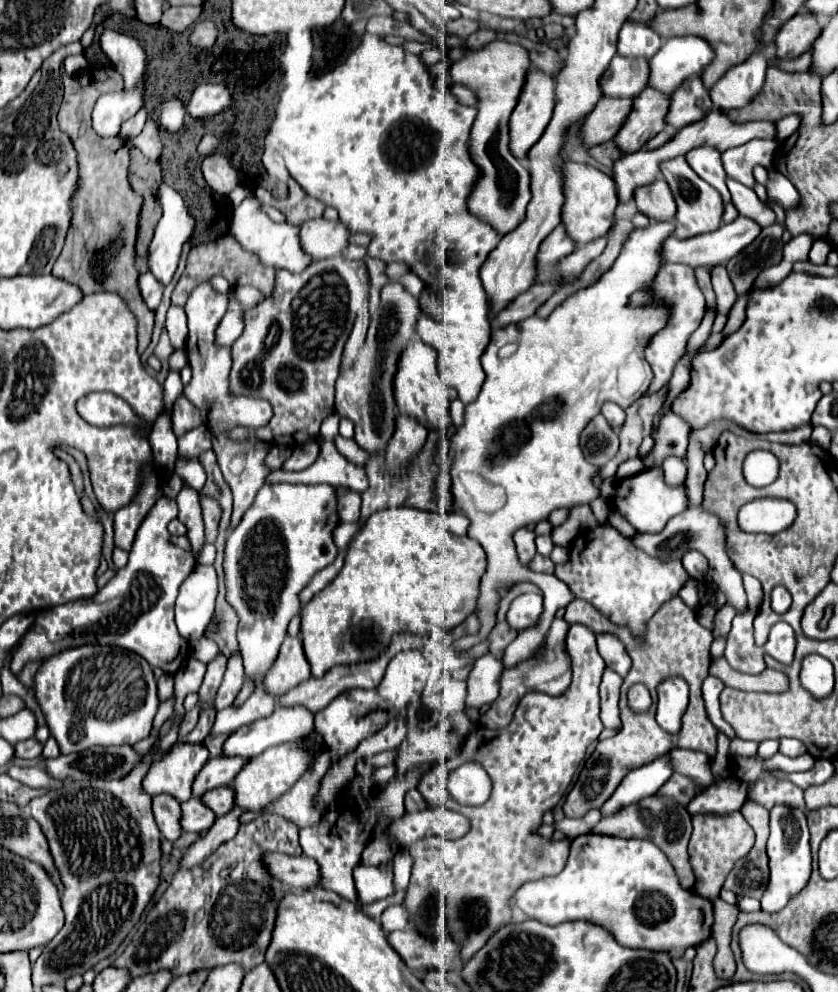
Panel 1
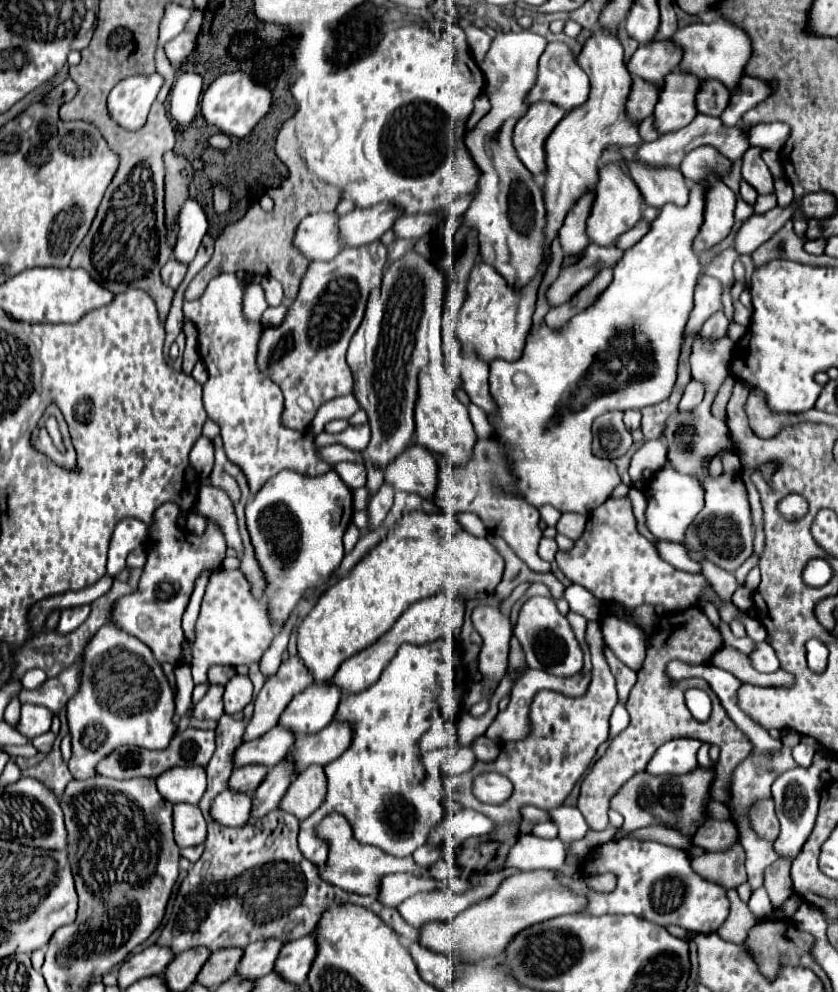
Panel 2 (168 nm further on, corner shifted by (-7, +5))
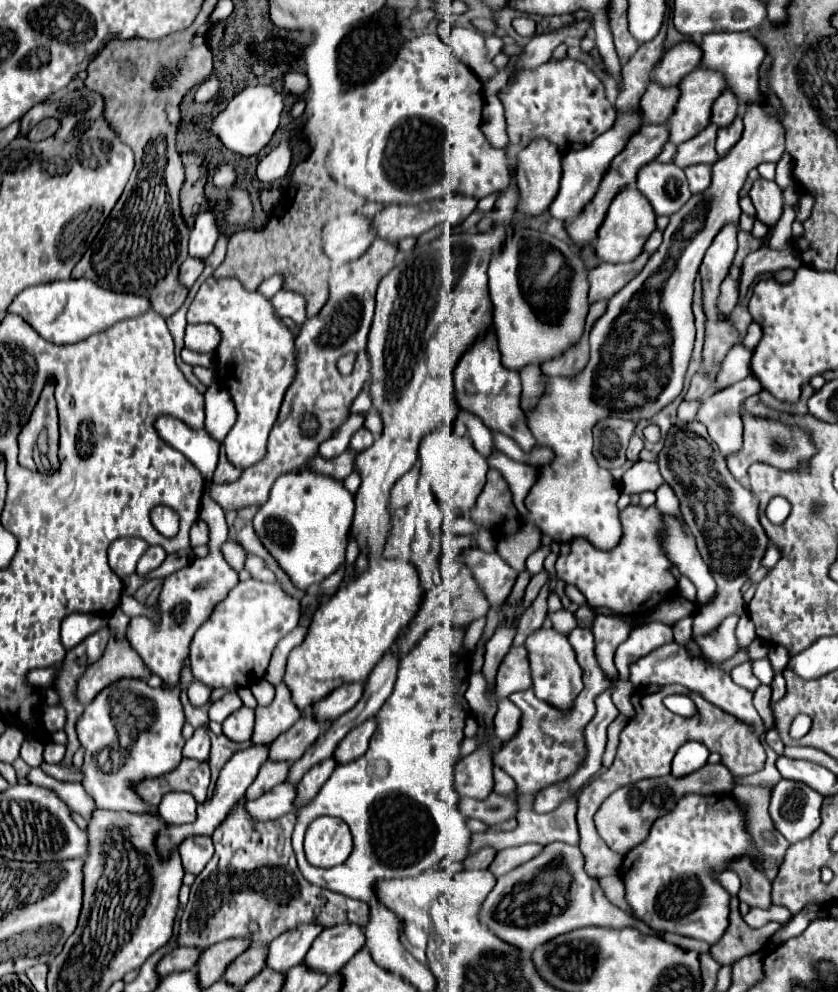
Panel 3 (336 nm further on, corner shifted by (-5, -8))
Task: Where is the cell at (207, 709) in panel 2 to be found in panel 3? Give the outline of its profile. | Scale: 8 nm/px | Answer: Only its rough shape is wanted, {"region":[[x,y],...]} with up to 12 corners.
{"region":[[197,728],[187,740],[183,756],[209,760],[209,736]]}

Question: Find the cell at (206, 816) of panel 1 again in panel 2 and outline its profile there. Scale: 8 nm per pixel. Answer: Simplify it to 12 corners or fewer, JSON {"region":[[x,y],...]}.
{"region":[[223,791],[211,817],[225,827],[249,819],[251,793]]}

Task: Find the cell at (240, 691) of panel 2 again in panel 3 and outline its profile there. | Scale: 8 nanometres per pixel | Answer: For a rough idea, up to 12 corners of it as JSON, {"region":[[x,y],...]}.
{"region":[[243,706],[223,722],[233,742],[253,736],[255,712]]}

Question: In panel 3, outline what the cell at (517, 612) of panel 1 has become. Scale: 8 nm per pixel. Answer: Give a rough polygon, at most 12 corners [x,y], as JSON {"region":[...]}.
{"region":[[529,636],[535,696],[563,712],[583,690],[569,640]]}

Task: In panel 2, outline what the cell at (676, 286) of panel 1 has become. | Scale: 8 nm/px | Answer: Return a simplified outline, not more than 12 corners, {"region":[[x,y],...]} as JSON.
{"region":[[699,275],[695,307],[683,337],[699,333],[701,325],[721,309],[723,287],[709,275]]}

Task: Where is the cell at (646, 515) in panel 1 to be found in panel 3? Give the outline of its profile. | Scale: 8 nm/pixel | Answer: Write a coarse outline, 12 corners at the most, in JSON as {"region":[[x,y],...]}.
{"region":[[665,516],[665,550],[695,584],[703,606],[715,594],[713,576],[695,548],[693,534]]}

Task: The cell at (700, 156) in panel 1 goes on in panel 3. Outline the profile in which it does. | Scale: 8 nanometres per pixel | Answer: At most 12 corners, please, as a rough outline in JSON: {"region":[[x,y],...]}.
{"region":[[695,164],[685,168],[693,194],[711,184],[711,166]]}

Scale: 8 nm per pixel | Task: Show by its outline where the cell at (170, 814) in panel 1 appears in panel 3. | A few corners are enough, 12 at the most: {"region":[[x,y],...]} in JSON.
{"region":[[211,838],[181,844],[185,872],[197,876],[213,856]]}

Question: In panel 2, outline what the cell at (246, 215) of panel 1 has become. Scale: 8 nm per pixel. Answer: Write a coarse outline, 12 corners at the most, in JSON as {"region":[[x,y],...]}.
{"region":[[337,213],[305,217],[293,247],[309,261],[341,249]]}

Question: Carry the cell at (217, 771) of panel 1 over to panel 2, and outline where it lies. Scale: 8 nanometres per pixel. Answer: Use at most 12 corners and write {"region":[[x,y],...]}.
{"region":[[273,727],[263,737],[241,743],[233,767],[275,767],[295,735]]}

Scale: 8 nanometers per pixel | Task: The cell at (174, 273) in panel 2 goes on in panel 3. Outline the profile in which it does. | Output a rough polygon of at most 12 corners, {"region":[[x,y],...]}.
{"region":[[187,258],[179,280],[187,288],[195,284],[205,268],[205,260]]}

